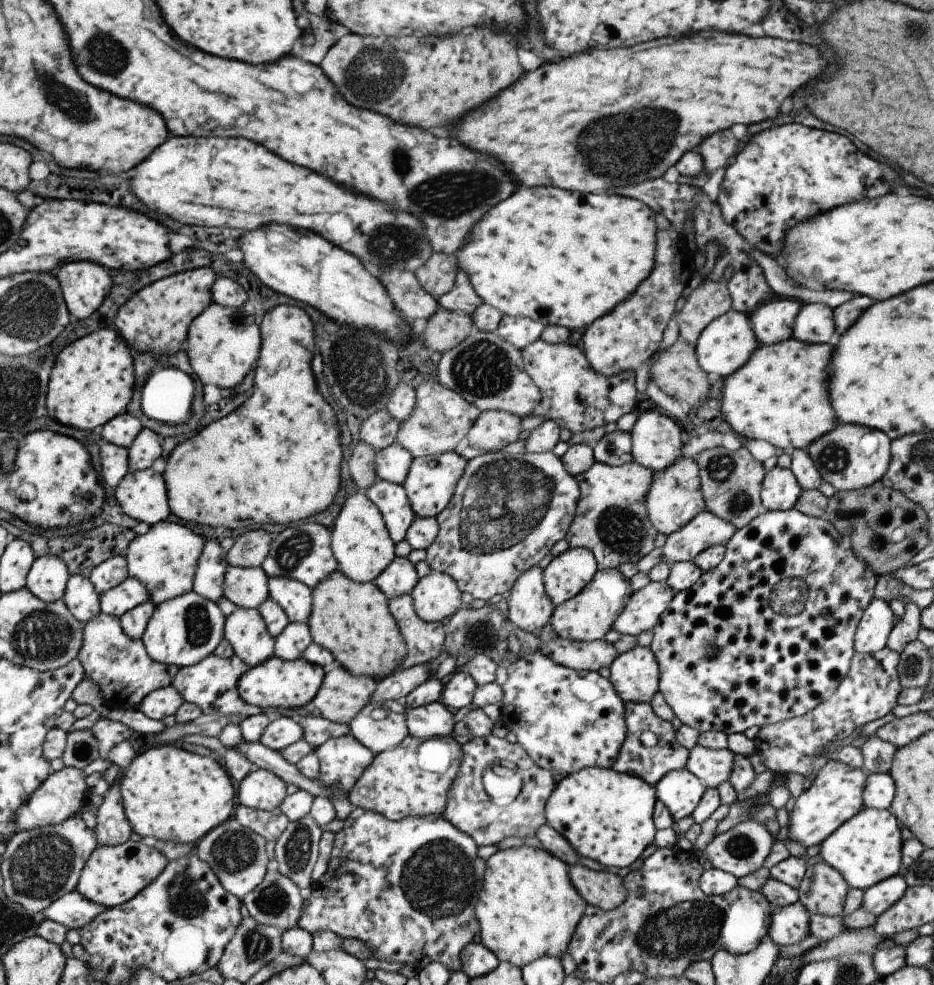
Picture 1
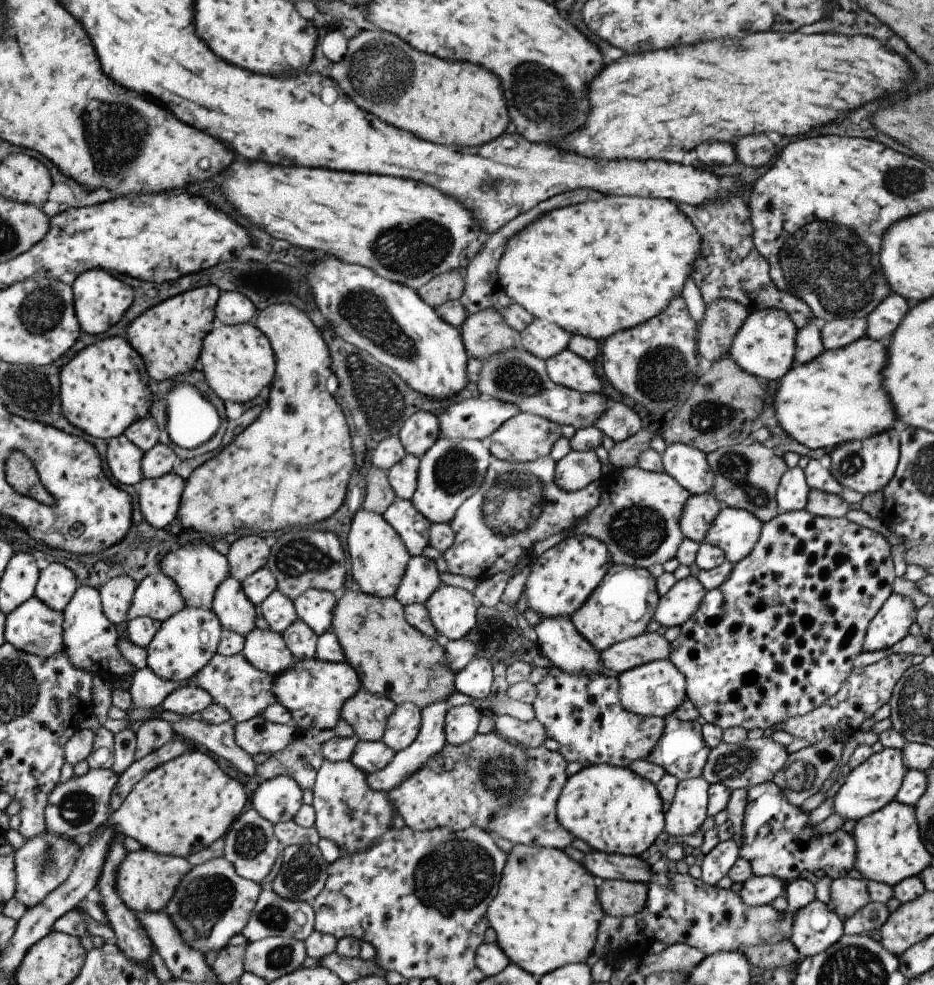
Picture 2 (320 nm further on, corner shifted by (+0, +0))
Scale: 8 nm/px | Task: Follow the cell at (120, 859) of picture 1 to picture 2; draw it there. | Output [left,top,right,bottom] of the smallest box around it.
[114,847,191,913]

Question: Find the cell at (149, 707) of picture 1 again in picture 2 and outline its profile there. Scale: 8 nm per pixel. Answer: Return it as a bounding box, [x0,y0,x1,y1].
[160,686,212,716]

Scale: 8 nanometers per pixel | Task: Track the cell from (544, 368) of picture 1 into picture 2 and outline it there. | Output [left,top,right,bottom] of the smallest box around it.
[545,350,601,393]

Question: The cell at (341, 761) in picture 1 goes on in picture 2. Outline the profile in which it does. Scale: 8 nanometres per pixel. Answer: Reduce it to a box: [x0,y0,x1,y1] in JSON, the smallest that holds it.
[351,740,395,775]

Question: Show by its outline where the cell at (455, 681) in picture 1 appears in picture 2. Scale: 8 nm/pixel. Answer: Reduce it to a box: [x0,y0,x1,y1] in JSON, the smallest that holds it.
[454,657,492,703]

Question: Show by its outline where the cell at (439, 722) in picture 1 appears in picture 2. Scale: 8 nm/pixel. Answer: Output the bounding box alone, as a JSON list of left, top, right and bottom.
[444,704,482,745]

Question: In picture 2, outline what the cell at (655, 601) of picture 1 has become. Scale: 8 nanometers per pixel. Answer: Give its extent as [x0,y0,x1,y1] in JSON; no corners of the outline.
[652,575,706,626]

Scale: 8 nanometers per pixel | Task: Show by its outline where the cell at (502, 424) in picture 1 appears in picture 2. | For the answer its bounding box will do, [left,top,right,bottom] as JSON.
[488,411,561,462]

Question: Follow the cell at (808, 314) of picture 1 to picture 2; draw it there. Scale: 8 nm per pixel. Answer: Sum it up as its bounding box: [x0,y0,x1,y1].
[819,318,866,350]

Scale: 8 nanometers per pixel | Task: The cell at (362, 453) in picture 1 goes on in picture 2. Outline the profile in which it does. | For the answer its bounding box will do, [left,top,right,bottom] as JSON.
[362,466,396,515]

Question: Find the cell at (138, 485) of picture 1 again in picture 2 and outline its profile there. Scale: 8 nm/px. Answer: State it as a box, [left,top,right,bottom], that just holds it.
[138,473,185,528]

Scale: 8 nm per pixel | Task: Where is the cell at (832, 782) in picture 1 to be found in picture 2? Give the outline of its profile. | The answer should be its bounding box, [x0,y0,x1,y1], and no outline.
[833,747,909,820]

